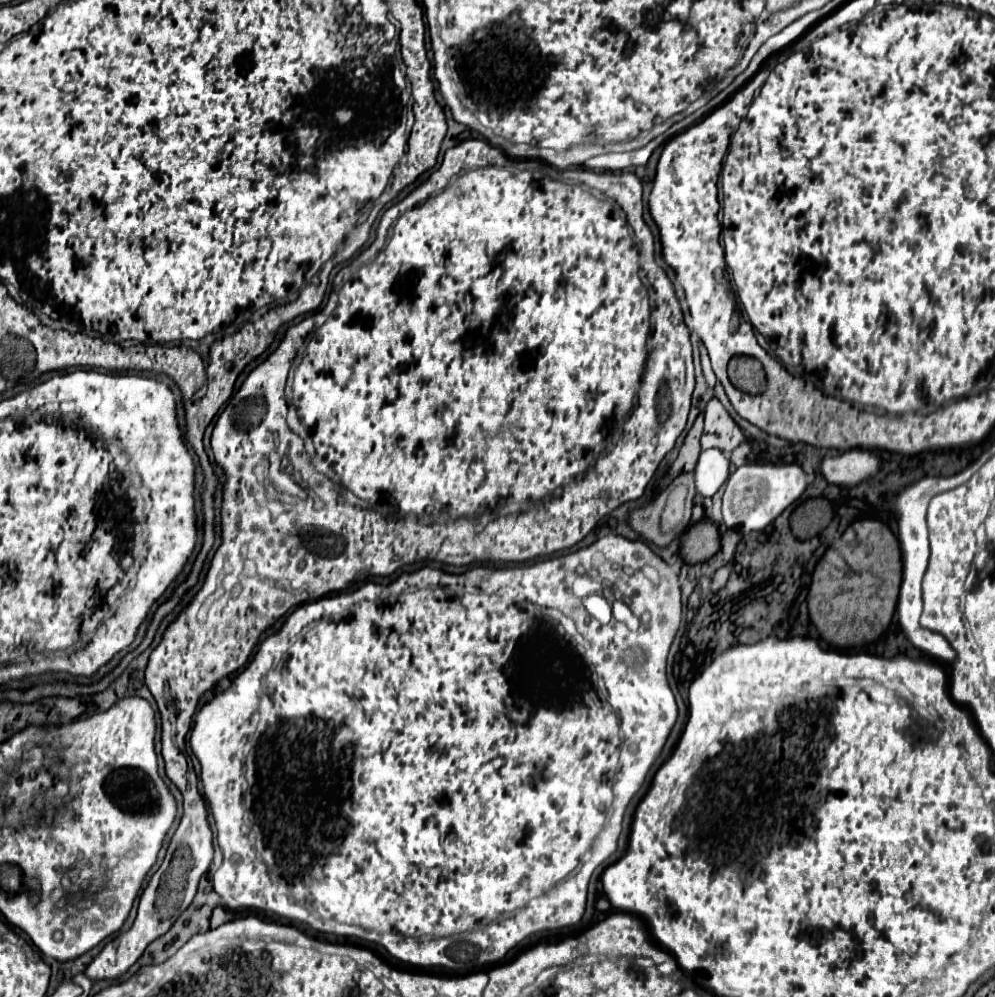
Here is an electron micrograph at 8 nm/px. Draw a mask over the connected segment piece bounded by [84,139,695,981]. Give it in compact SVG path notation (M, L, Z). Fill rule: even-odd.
M466 139L466 141L462 141L462 143L458 143L458 145L454 145L454 147L452 147L452 149L448 149L448 151L446 151L446 153L444 153L444 161L442 161L442 165L440 165L440 167L438 167L438 171L434 171L434 173L432 173L432 175L430 175L430 177L428 177L428 179L426 179L426 181L424 181L424 183L420 183L420 185L418 185L418 187L416 187L416 189L414 189L414 191L410 191L410 193L408 193L408 195L406 195L406 197L405 197L405 198L404 198L404 199L402 199L402 200L401 200L401 201L399 201L399 202L398 202L398 203L397 203L397 204L395 204L395 205L394 205L394 206L392 206L392 207L391 207L391 208L389 208L389 209L388 209L388 210L386 210L386 211L385 211L385 212L384 212L384 214L383 214L383 216L382 216L382 218L381 218L381 220L380 220L380 223L379 223L379 226L378 226L378 228L377 228L377 230L376 230L376 238L375 238L375 241L374 241L374 242L373 242L373 243L372 243L372 244L371 244L371 245L370 245L370 246L369 246L369 247L367 247L367 248L365 248L365 249L364 249L364 250L363 250L363 251L362 251L362 252L361 252L361 254L360 254L360 255L359 255L359 256L358 256L358 259L356 259L356 261L358 261L358 263L356 263L356 267L358 267L358 269L356 269L356 271L354 271L354 273L352 273L352 275L350 275L350 279L348 279L348 281L346 281L346 283L344 283L344 285L342 285L342 287L340 287L340 291L338 291L338 305L336 305L336 309L334 309L334 311L332 311L332 315L330 315L330 317L328 317L328 315L327 315L327 314L325 314L325 313L324 313L324 312L322 312L322 311L320 311L320 312L318 312L318 313L315 313L315 314L312 314L312 315L310 315L310 316L308 316L308 317L307 317L307 318L305 318L305 319L304 319L304 320L302 320L302 321L301 321L301 322L300 322L300 323L298 323L298 324L296 324L296 325L292 325L292 326L290 326L290 327L288 327L288 331L286 331L286 333L284 333L284 337L282 337L282 341L280 341L280 345L278 345L278 347L276 347L276 351L274 351L274 353L270 353L270 355L268 355L268 357L266 357L266 359L264 359L264 361L262 361L262 363L260 363L260 365L258 365L258 367L256 367L256 369L252 369L252 371L250 371L250 373L248 373L248 377L246 377L246 379L244 379L244 383L242 383L242 387L240 387L240 389L238 389L238 393L236 393L236 395L234 395L234 397L230 397L230 401L228 401L228 403L226 403L226 407L224 407L224 411L222 411L222 413L220 413L220 417L218 417L218 421L216 421L216 425L214 425L214 431L212 431L212 453L214 453L214 461L216 461L216 465L218 465L218 467L220 467L220 469L222 469L222 471L224 471L224 477L226 477L226 481L224 481L224 491L222 491L222 543L220 543L220 547L218 547L218 549L216 549L216 553L214 553L214 559L212 559L212 563L210 563L210 569L208 569L208 575L206 575L206 579L204 579L204 585L202 585L202 589L200 589L200 591L198 591L198 593L196 593L196 595L194 595L194 599L192 599L192 601L190 601L190 605L188 605L188 607L186 607L186 609L182 609L182 613L180 613L180 615L178 615L178 617L176 617L176 619L174 619L174 621L172 621L172 623L170 623L170 625L168 625L168 627L166 627L166 631L164 631L164 635L162 635L162 641L160 641L160 645L158 645L158 647L156 647L156 649L154 649L154 651L152 651L152 655L150 655L150 659L148 659L148 667L146 667L146 679L144 679L144 681L146 681L146 685L148 685L148 689L150 689L150 691L152 691L152 695L154 695L154 699L156 699L156 703L158 703L158 709L160 709L160 715L162 715L162 755L164 755L164 763L166 763L166 773L168 773L168 777L170 777L170 779L172 779L172 781L174 781L174 783L176 783L176 787L178 787L178 789L180 789L180 791L182 791L182 795L184 795L184 815L182 815L182 821L180 821L180 825L178 825L178 829L176 829L176 833L174 833L174 837L172 837L172 841L170 841L170 845L168 845L168 851L166 851L166 857L164 857L164 863L162 863L162 865L160 865L160 867L158 867L158 871L156 871L156 873L154 873L154 875L152 875L152 879L150 879L150 883L148 883L148 887L146 887L146 889L144 889L144 893L142 893L142 897L140 897L140 905L138 905L138 915L136 915L136 921L134 921L134 925L132 925L132 929L130 929L130 931L126 931L126 933L120 933L120 935L118 935L118 937L116 937L116 939L112 939L112 941L108 941L108 943L106 943L106 947L104 947L104 949L102 949L102 951L100 951L100 955L98 955L98 957L96 957L96 959L94 959L94 961L92 961L92 963L90 963L90 965L88 965L88 967L86 967L86 971L84 971L84 975L86 975L86 977L88 977L88 979L92 979L92 981L98 981L98 979L118 979L118 977L120 977L120 975L124 975L124 973L126 973L126 971L128 971L128 969L130 969L130 967L132 967L132 965L134 965L134 963L136 963L136 961L138 961L138 959L140 959L140 955L142 955L142 953L144 953L144 949L146 949L146 947L148 947L148 945L150 945L150 943L152 943L152 941L154 941L154 939L158 939L158 937L160 937L160 935L164 935L164 933L166 933L166 931L168 931L168 929L170 929L170 927L172 927L172 923L174 923L174 921L176 921L176 919L178 919L178 917L180 917L180 913L182 913L182 911L184 911L184 909L186 909L186 907L188 907L188 905L190 905L190 903L192 903L192 899L194 899L194 895L196 895L196 889L198 889L198 883L200 883L200 879L202 879L202 875L206 875L206 871L208 871L208 867L210 867L210 863L212 863L212 857L214 857L214 847L212 847L212 829L210 829L210 823L208 823L208 807L206 807L206 799L204 799L204 795L202 795L202 793L200 793L200 791L198 791L198 779L196 779L196 773L192 773L192 771L188 771L188 759L186 759L186 757L188 757L188 755L186 755L186 741L184 741L184 739L186 739L186 733L188 733L188 729L190 729L190 723L192 723L192 715L194 715L194 711L196 711L196 707L198 707L198 701L200 701L200 697L202 697L202 693L204 693L204 691L206 691L206 689L210 689L210 687L212 687L212 685L214 685L214 683L218 683L218 681L220 681L220 679L222 679L222 677L226 677L226 675L230 675L230 673L234 673L234 671L238 671L238 669L240 669L240 667L242 667L242 665L244 665L244 663L246 663L246 661L248 661L248 657L250 657L250 653L252 653L252 651L254 651L254 647L256 647L256 643L258 643L258 639L260 639L260 635L262 635L262 631L264 631L264 629L268 629L268 627L270 627L270 625L272 625L272 621L276 621L276 619L278 619L278 617L282 617L282 615L284 615L284 613L286 613L286 611L290 611L290 609L294 609L294 607L298 607L298 605L300 605L300 603L308 603L308 601L304 601L304 597L308 597L308 599L310 599L310 601L316 601L316 599L322 599L322 597L326 597L326 595L330 595L330 593L332 593L332 591L346 591L346 589L348 589L348 585L350 585L350 583L360 583L360 581L364 581L364 579L366 579L366 577L370 577L370 575L376 575L376 577L388 577L388 575L392 575L392 573L394 573L394 571L398 571L398 569L400 569L400 567L402 567L402 565L406 565L406 563L414 563L414 561L422 561L422 559L432 559L432 561L440 561L440 563L450 563L450 565L456 565L456 566L470 566L470 565L475 565L475 564L481 564L481 563L484 563L484 564L488 564L488 563L491 563L491 564L492 564L492 563L495 563L495 564L496 564L496 565L497 565L497 564L498 564L498 565L503 565L503 564L509 564L509 563L512 563L512 561L527 561L527 562L531 562L531 561L533 561L533 560L534 560L534 559L535 559L535 560L536 560L536 559L538 559L538 558L542 558L542 557L547 557L547 556L550 556L550 555L552 555L552 553L556 553L556 551L560 551L560 549L570 549L570 547L572 547L572 545L576 545L576 543L578 543L578 541L582 541L582 539L584 539L584 537L586 537L586 535L588 535L588 533L590 533L590 531L592 531L592 529L594 529L594 527L596 527L596 523L598 523L598 521L600 521L600 519L602 519L602 517L606 517L606 515L610 515L610 513L612 513L612 511L614 511L614 509L616 509L616 507L620 507L620 505L622 505L622 503L628 503L628 501L636 501L636 499L640 499L640 497L642 497L642 493L644 493L644 489L646 489L646 485L648 485L648 483L650 483L650 479L652 479L652 477L654 477L654 473L656 473L656 469L658 469L658 465L660 465L660 461L662 461L662 459L664 459L664 457L666 457L666 453L668 453L668 451L670 451L670 449L672 449L672 447L674 447L674 443L676 443L676 439L678 439L678 435L680 435L680 433L682 433L682 431L684 431L684 427L686 427L686 419L688 419L688 413L690 413L690 399L692 399L692 391L694 391L694 387L695 387L695 373L694 373L694 367L692 367L692 343L690 343L690 331L688 331L688 327L686 327L686 325L684 325L684 319L682 319L682 307L680 307L680 303L678 303L678 297L676 297L676 293L674 293L674 291L676 291L676 289L674 289L674 283L672 283L672 281L670 281L670 277L668 277L668 275L666 275L666 271L664 271L664 269L662 269L662 267L660 267L660 265L658 265L658 263L656 263L656 259L654 259L654 235L652 235L652 231L650 231L650 227L648 227L648 225L646 225L646 221L644 221L644 217L642 217L642 209L644 209L644 207L642 207L642 183L640 183L640 179L638 179L638 177L636 177L636 175L634 175L634 173L608 173L608 171L606 171L606 173L598 173L598 171L590 171L590 169L580 169L580 167L574 167L574 169L566 169L566 171L562 171L562 173L560 173L560 171L558 171L558 169L554 169L554 167L550 167L550 165L548 165L548 163L542 163L542 161L539 161L539 160L534 160L534 159L516 159L516 160L512 160L512 159L510 159L510 158L508 158L508 157L507 157L507 156L506 156L506 155L505 155L505 154L504 154L504 152L503 152L503 151L502 151L502 150L501 150L501 149L500 149L500 148L497 148L497 147L493 147L493 146L492 146L492 145L490 145L490 143L486 143L486 141L480 141L480 139ZM460 153L466 153L466 155L468 155L468 163L466 163L466 161L464 161L464 165L460 165L460 161L458 161L458 155L460 155ZM536 171L542 171L542 173L548 173L548 175L552 175L552 177L554 177L554 179L572 179L572 181L578 181L578 183L576 183L576 185L570 185L570 183L564 183L564 181L559 181L559 180L554 180L554 179L551 179L551 178L550 178L550 177L548 177L548 176L547 176L547 175L538 175L538 178L536 178ZM317 327L318 327L318 329L316 329L316 331L314 331L314 333L312 333L312 337L310 337L310 341L308 341L308 345L306 345L306 351L304 351L304 355L302 355L302 361L300 361L300 365L298 365L298 367L296 367L296 369L294 369L294 383L292 383L292 389L294 389L294 395L292 395L292 406L291 406L291 407L289 407L289 410L288 410L288 405L286 405L286 401L284 401L284 385L286 385L286 379L288 379L288 371L290 371L290 365L292 365L292 359L294 359L294 357L296 357L296 349L298 349L298 347L300 347L300 345L302 345L302 339L304 339L304 337L306 337L306 336L307 336L307 335L308 335L308 334L309 334L309 333L310 333L310 332L312 332L312 331L313 331L313 330L314 330L314 329L315 329L315 328L317 328ZM626 417L628 417L628 421L626 421L626 425L624 425L624 433L622 433L622 435L620 435L620 439L618 439L618 443L616 443L616 447L612 447L612 449L610 449L610 451L604 451L604 449L606 449L606 439L608 439L608 433L610 433L610 429L608 429L608 425L610 425L610 423L612 423L612 419L620 419L620 421L622 421L622 419L626 419ZM288 426L289 426L289 427L290 427L290 429L291 429L291 430L292 430L292 431L293 431L293 432L295 432L295 433L296 433L296 434L298 434L298 435L299 435L299 436L300 436L300 437L301 437L301 438L302 438L302 439L303 439L303 441L304 441L304 446L305 446L305 450L306 450L306 452L307 452L307 453L308 453L308 454L309 454L309 456L311 456L311 458L312 458L312 462L313 462L313 464L314 464L314 467L315 467L315 469L316 469L316 470L317 470L317 471L318 471L318 472L320 472L320 473L322 473L322 474L324 474L324 475L326 475L326 476L327 476L327 477L329 477L329 478L330 478L330 479L332 479L332 480L333 480L333 481L335 481L335 482L336 482L336 479L339 479L339 477L340 477L340 487L341 487L341 489L342 489L342 491L341 491L341 492L340 492L340 494L339 494L339 501L340 501L340 502L341 502L341 503L338 503L338 501L336 501L336 493L332 493L332 491L330 491L330 493L326 493L326 495L324 495L324 491L322 491L322 489L320 489L320 491L318 491L318 489L312 489L312 491L310 491L310 489L306 489L306 491L308 491L308 495L306 495L306 497L298 497L298 495L288 495L288 493L280 493L280 491L278 491L278 489L276 489L276 487L274 487L274 485L272 485L272 483L270 483L270 481L268 481L268 467L270 467L270 453L272 453L272 451L274 451L274 449L276 449L276 439L278 439L278 435L280 435L280 437L282 437L282 439L288 439L288 435L290 435L290 437L292 437L292 435L294 435L294 433L292 433L292 431L290 431L290 429L288 429ZM558 489L562 489L562 497L552 497L552 495L554 495L554 493L556 493L556 491L558 491ZM349 491L352 491L352 493L354 493L354 495L356 495L356 497L360 497L360 499L364 499L364 501L362 501L362 500L361 500L361 501L360 501L360 503L361 503L361 505L363 505L363 507L357 507L357 506L356 506L356 504L355 504L355 503L354 503L354 501L353 501L353 502L352 502L352 503L351 503L351 504L350 504L350 500L349 500ZM500 499L506 499L506 501L510 501L510 503L534 503L534 505L532 505L532 507L530 507L530 509L528 509L528 511L522 511L522 513L514 513L514 515L508 515L508 519L494 519L494 521L492 521L492 523L488 523L488 525L486 525L486 527L482 527L482 529L480 529L480 533L476 533L476 527L474 527L474 523L472 523L472 521L464 521L464 519L460 519L460 515L466 515L466 519L470 519L470 517L474 517L474 515L478 515L478 513L482 513L482 511L484 511L484 509L486 509L486 507L488 507L488 503L498 503L498 501L500 501ZM380 507L398 507L398 511L400 511L400 513L406 513L406 517L404 517L404 515L394 515L394 513L392 513L392 511L390 511L390 509L380 509ZM420 517L444 517L444 519L450 519L450 521L448 521L448 525L420 525L420 523L422 523L422 521L418 521L418 523L416 523L416 519L420 519ZM308 529L320 529L320 543L300 543L300 541L304 541L304 533L308 533Z

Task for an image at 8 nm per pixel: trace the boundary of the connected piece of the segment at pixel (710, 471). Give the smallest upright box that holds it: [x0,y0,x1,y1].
[694,449,730,497]

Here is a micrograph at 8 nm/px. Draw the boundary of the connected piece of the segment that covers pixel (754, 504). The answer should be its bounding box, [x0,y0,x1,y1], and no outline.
[722,465,808,533]

